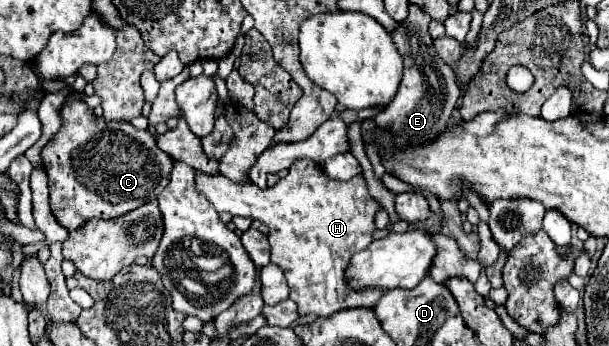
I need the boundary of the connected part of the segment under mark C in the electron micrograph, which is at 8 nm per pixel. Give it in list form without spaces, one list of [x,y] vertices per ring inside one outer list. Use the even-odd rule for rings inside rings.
[[[66,99],[60,107],[62,125],[42,147],[40,157],[48,175],[50,209],[68,231],[90,219],[116,219],[156,199],[170,181],[174,161],[158,151],[150,131],[140,131],[124,121],[96,117],[84,99]]]

